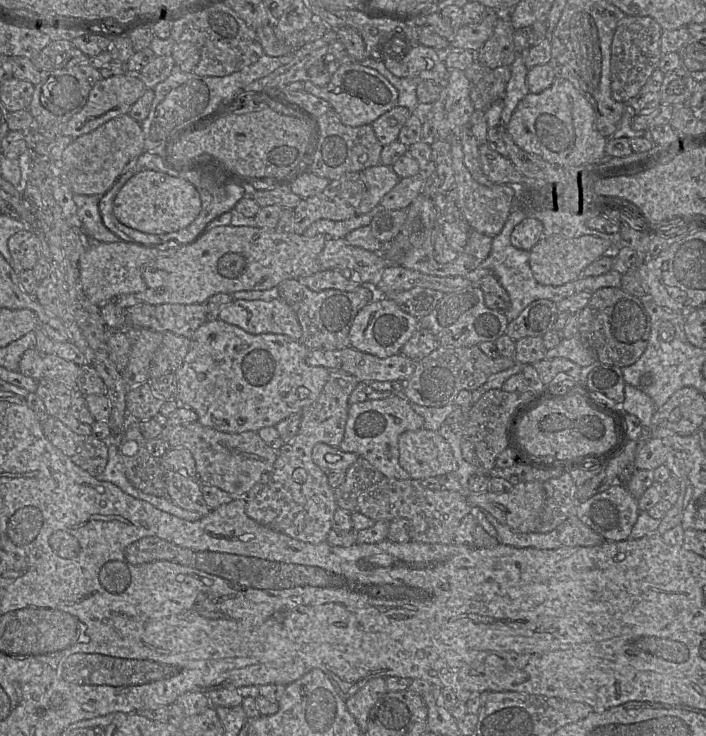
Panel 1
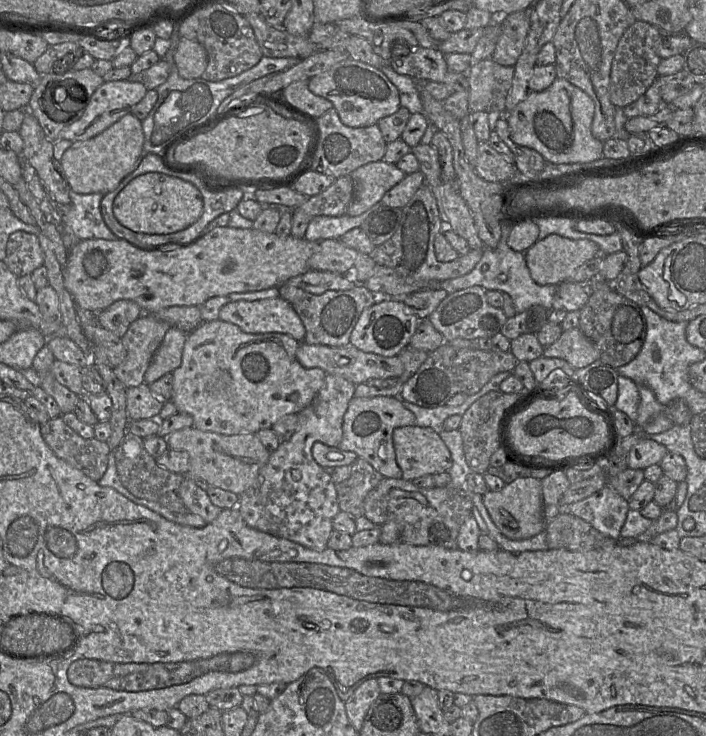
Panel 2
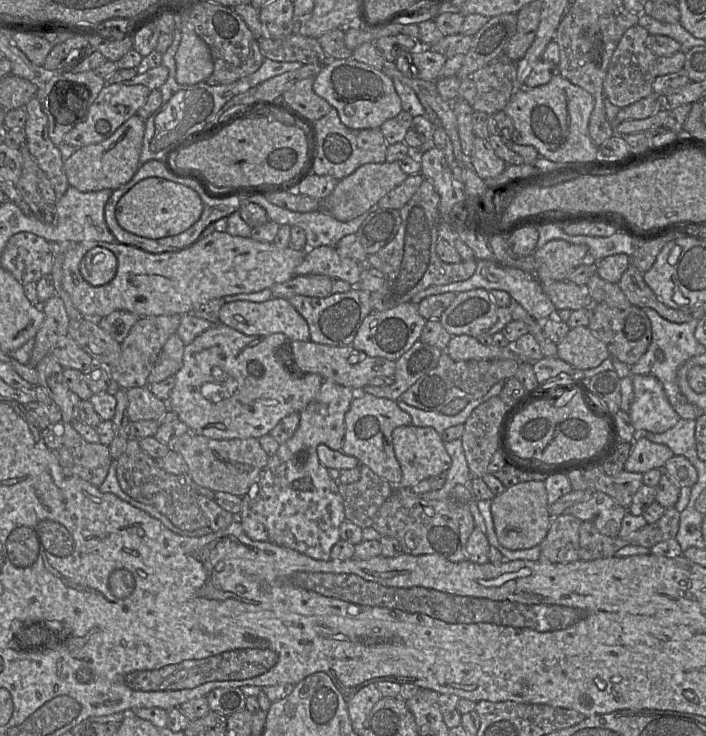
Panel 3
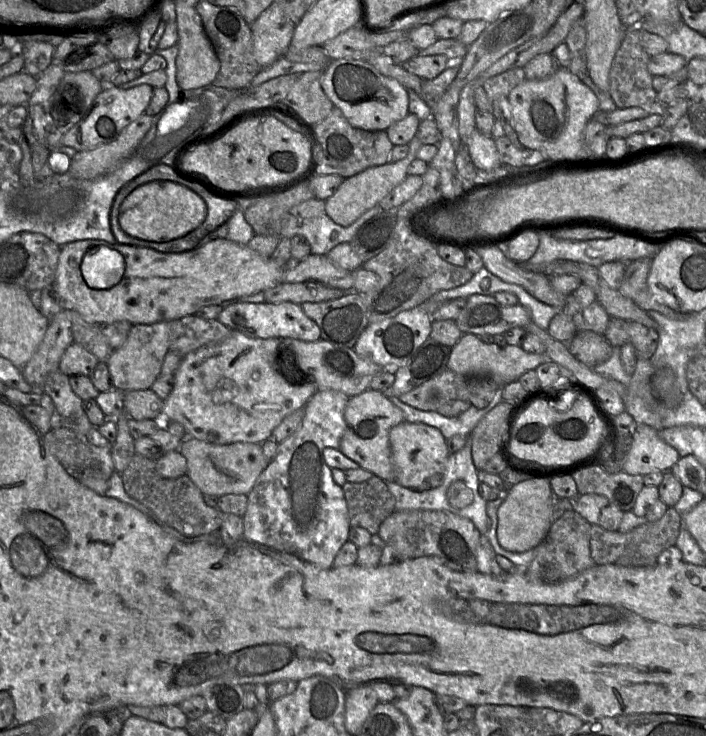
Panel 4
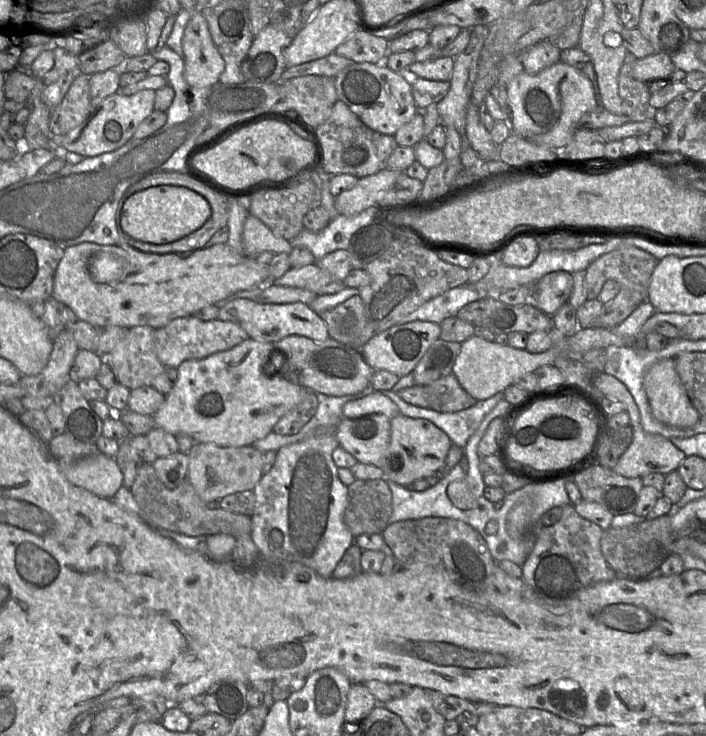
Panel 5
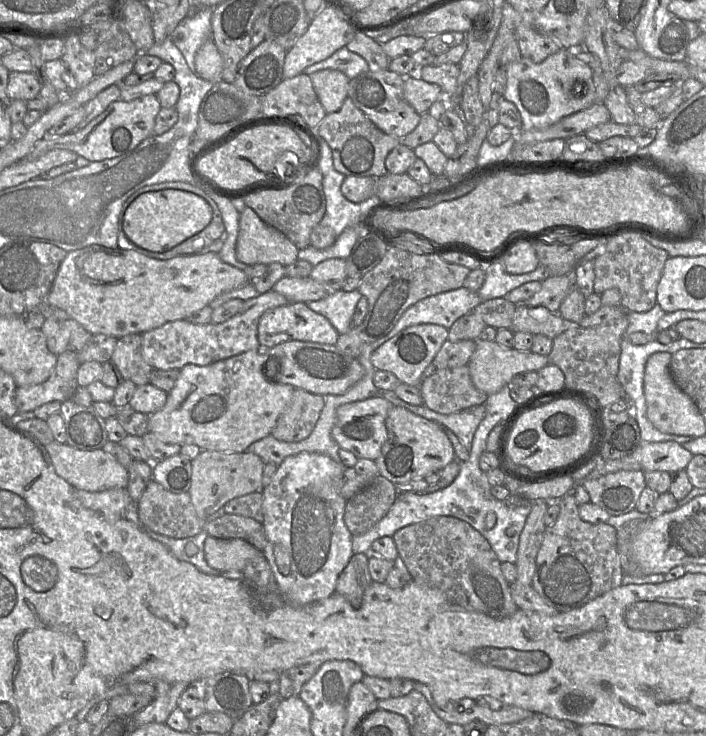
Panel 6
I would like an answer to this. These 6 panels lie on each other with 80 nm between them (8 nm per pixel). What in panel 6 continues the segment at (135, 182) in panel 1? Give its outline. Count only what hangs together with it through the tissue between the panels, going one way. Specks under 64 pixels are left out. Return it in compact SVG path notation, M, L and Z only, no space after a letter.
M163 189L139 195L126 209L123 230L135 245L152 252L163 253L204 230L212 220L209 203L199 195Z

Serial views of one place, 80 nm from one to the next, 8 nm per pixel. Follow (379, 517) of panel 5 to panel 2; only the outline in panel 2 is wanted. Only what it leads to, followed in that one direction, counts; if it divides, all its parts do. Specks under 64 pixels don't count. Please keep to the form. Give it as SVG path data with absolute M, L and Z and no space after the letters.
M357 458L351 467L350 477L335 485L341 511L358 518L364 515L364 500L384 478L366 460Z

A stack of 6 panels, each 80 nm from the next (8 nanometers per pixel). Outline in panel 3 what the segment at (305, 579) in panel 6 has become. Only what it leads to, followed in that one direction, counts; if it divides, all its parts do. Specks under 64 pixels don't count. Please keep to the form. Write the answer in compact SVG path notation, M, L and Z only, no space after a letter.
M324 380L318 393L300 412L299 425L294 435L280 444L277 452L260 472L254 486L242 497L242 509L237 519L251 539L291 548L313 559L331 559L331 549L341 539L340 525L346 518L338 482L330 477L328 468L320 462L317 446L324 444L333 450L341 450L345 436L345 415L356 393L352 388Z

